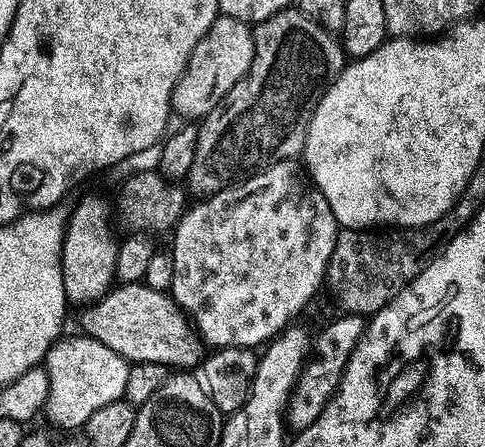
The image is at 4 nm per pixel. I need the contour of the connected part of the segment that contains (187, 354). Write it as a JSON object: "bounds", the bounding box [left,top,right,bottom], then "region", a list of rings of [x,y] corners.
{"bounds":[80,282,206,368],"region":[[[130,282],[127,284],[116,284],[109,289],[108,293],[101,295],[91,304],[85,305],[80,314],[80,326],[85,335],[118,352],[129,363],[139,364],[142,362],[161,362],[172,368],[196,368],[201,365],[206,354],[206,346],[199,333],[194,329],[189,315],[176,305],[175,298],[155,290],[149,284]]]}

